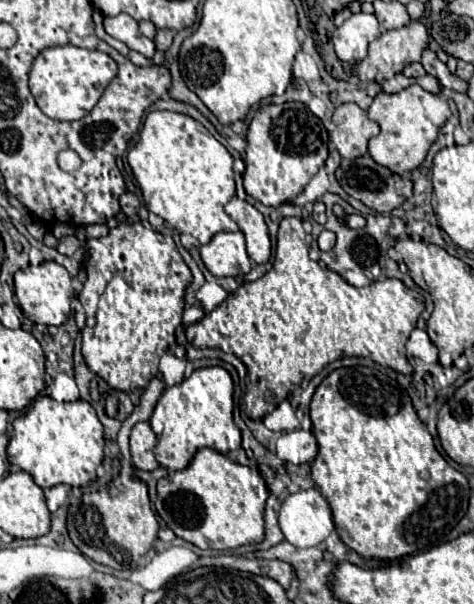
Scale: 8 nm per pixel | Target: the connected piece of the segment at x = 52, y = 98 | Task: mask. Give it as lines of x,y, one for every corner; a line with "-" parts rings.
75,46
45,48
29,72
29,88
37,106
53,120
81,120
101,98
109,80
117,74
117,64
105,52

